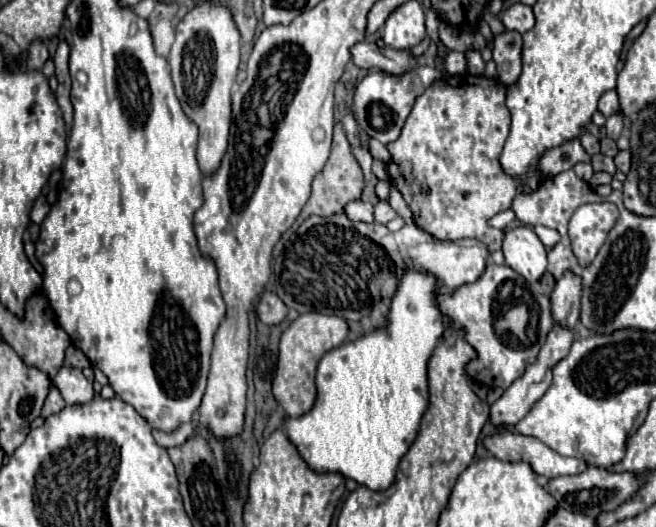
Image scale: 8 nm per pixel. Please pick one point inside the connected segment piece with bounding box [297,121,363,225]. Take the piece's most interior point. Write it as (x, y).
(340, 181)

